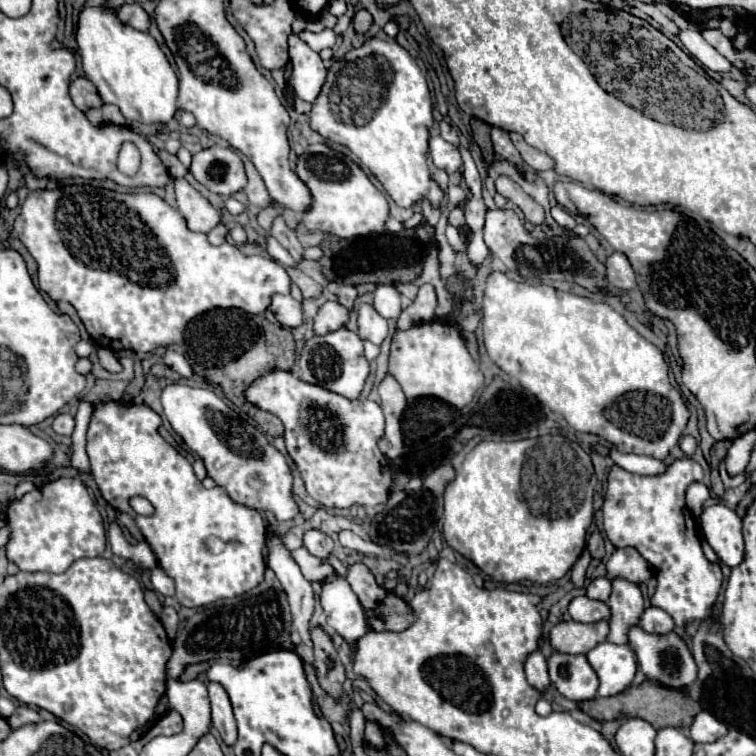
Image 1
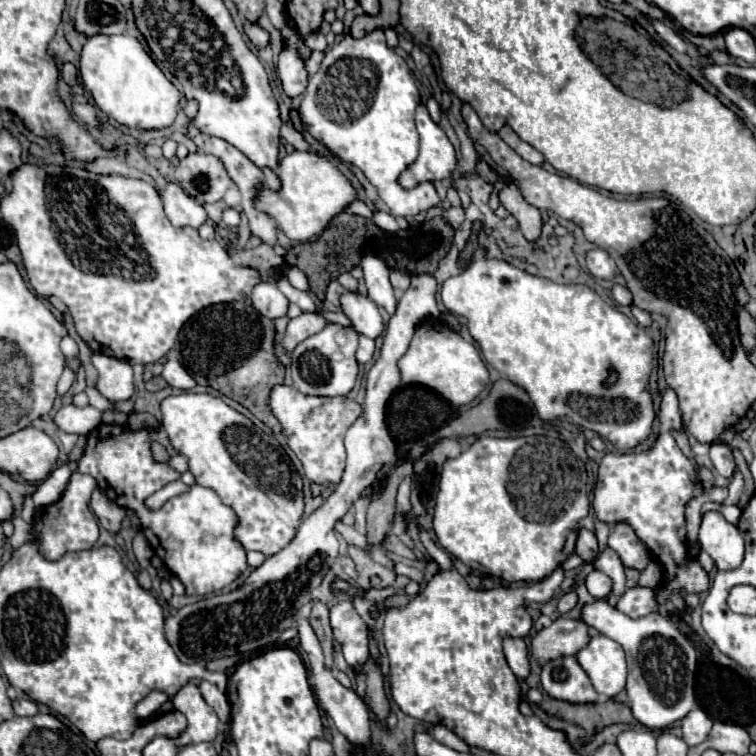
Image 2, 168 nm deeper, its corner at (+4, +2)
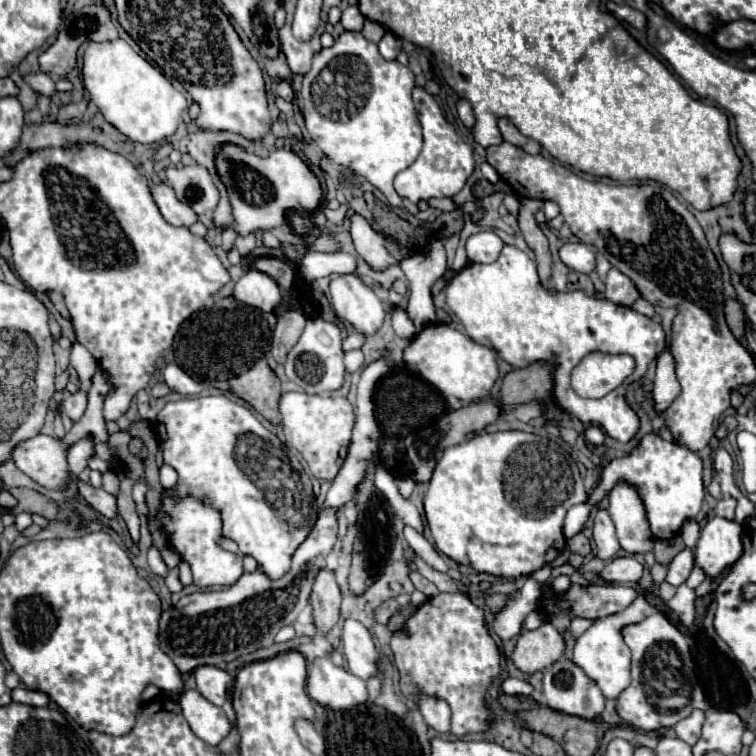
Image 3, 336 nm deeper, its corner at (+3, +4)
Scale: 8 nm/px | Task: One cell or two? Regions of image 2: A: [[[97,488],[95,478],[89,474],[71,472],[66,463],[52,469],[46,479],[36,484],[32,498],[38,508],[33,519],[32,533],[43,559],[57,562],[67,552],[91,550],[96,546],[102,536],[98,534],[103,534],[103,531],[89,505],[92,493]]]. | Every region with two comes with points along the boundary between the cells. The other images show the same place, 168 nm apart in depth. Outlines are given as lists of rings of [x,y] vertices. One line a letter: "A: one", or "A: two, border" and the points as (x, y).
A: two, border (72, 472), (59, 497), (51, 503), (38, 508)

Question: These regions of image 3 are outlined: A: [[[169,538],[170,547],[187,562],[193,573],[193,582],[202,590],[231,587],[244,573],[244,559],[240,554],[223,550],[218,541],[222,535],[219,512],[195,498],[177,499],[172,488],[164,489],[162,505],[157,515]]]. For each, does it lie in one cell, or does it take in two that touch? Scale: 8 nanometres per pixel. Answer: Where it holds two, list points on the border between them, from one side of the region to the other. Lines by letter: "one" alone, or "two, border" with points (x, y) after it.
A: one

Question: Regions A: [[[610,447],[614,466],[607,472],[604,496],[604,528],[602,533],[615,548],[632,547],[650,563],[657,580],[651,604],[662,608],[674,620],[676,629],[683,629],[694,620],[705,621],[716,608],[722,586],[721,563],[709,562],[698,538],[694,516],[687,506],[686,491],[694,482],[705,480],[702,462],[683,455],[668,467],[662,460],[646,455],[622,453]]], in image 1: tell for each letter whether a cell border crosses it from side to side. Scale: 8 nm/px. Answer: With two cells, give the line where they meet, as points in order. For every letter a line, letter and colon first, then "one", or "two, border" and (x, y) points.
A: two, border (614, 464), (616, 463), (623, 469), (642, 475), (655, 475), (667, 467)

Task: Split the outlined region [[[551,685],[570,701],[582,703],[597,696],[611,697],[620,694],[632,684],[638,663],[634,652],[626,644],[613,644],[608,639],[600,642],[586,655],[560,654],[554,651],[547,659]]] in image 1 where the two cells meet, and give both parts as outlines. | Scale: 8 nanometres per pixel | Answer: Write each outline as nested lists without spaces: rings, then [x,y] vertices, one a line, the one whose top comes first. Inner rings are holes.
[[[607,639],[592,648],[586,658],[598,675],[600,697],[616,696],[627,690],[637,673],[635,654],[626,644],[613,644]]]
[[[554,651],[547,659],[551,685],[570,701],[582,703],[597,697],[598,675],[586,655],[560,654]]]

